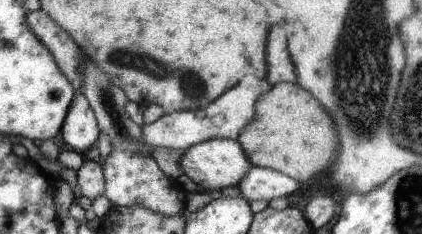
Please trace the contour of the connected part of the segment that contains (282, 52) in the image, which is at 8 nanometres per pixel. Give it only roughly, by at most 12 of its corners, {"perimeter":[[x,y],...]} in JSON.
{"perimeter":[[272,27],[268,39],[270,85],[296,81],[286,33]]}

